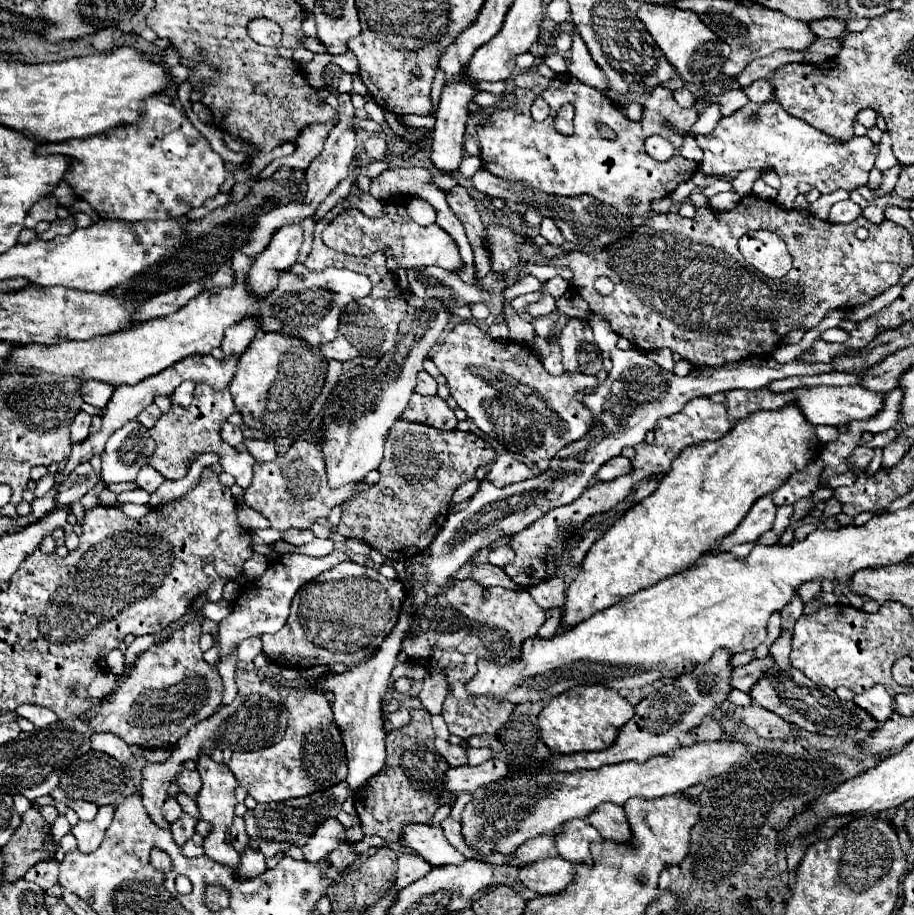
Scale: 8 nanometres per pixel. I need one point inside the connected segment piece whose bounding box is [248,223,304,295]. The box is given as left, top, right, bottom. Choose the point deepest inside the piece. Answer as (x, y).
(282, 252)

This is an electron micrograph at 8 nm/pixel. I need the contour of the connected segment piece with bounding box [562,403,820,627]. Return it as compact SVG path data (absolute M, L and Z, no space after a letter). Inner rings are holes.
M796 403L778 411L752 413L744 421L738 421L720 441L704 441L704 445L692 445L672 461L672 469L662 477L658 489L628 509L588 551L576 579L570 583L564 605L564 627L574 627L588 619L596 611L602 611L624 597L648 589L662 577L670 577L682 569L694 565L708 549L714 551L718 541L732 533L746 517L758 497L774 493L790 473L804 469L808 461L816 457L820 441L816 427L804 419L804 413Z

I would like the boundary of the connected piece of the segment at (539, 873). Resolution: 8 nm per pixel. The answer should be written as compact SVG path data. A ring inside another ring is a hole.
M562 857L542 859L520 869L520 881L524 887L536 891L538 895L556 895L566 885L564 881L574 879L574 865ZM562 883L562 885L560 885Z

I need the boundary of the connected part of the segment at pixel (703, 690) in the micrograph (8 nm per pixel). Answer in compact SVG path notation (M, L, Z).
M718 649L712 659L704 665L694 665L688 673L676 677L672 683L662 685L654 695L644 697L636 705L634 717L618 731L616 741L604 751L592 753L572 753L572 755L554 755L550 761L550 769L554 771L578 771L578 769L598 769L610 763L622 761L638 761L644 763L652 755L664 755L676 747L680 747L680 735L690 733L696 725L702 723L704 717L714 715L718 707L728 699L732 691L732 673L730 665L732 655L728 649Z

